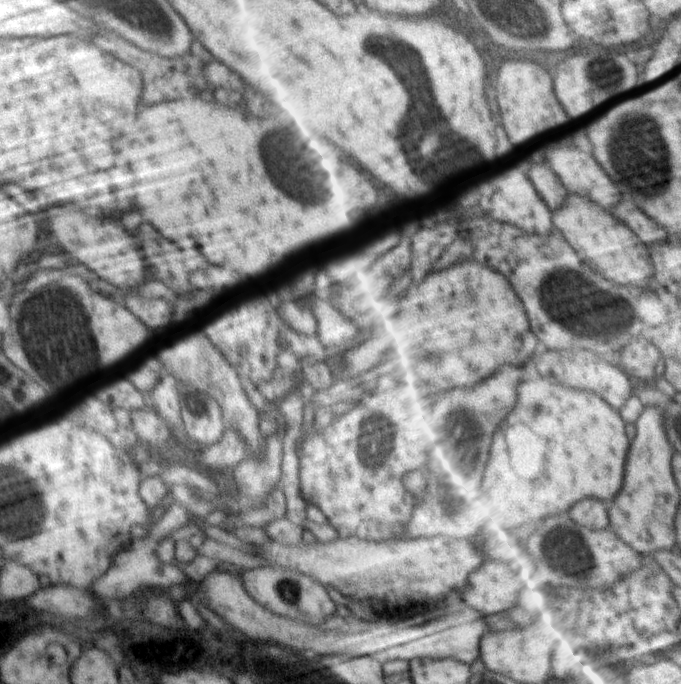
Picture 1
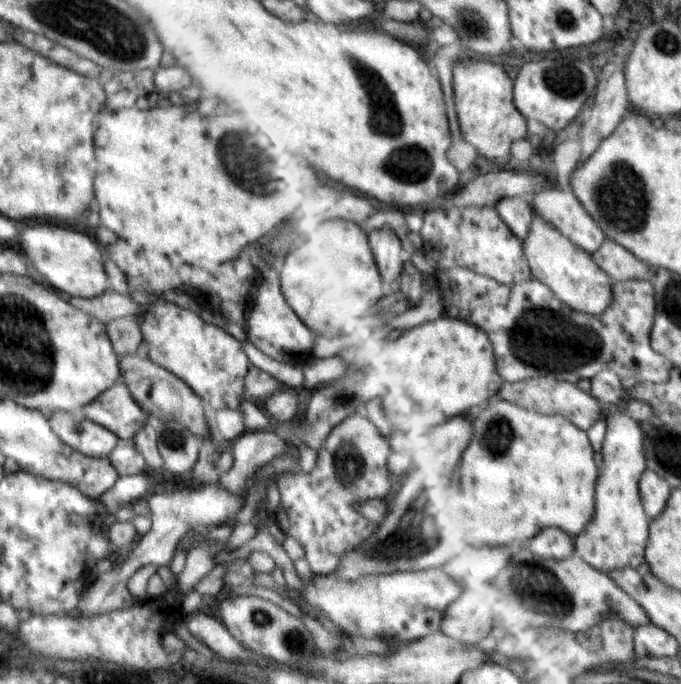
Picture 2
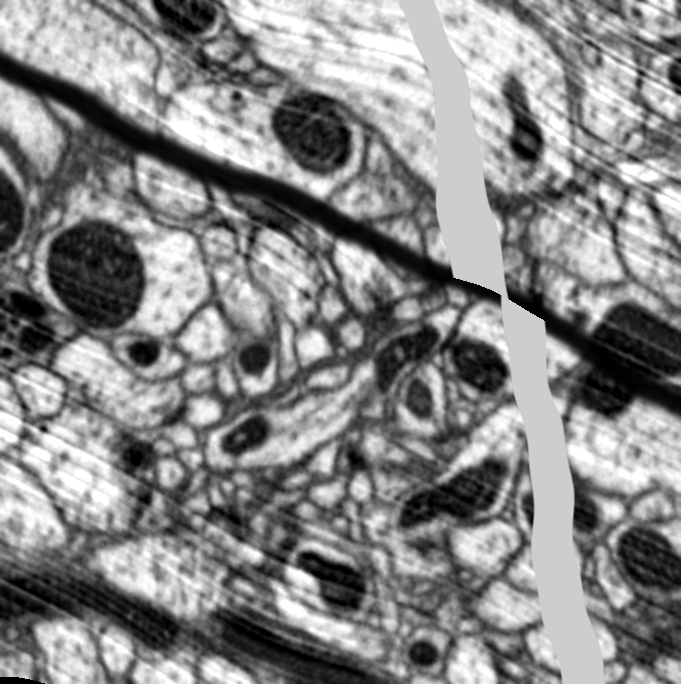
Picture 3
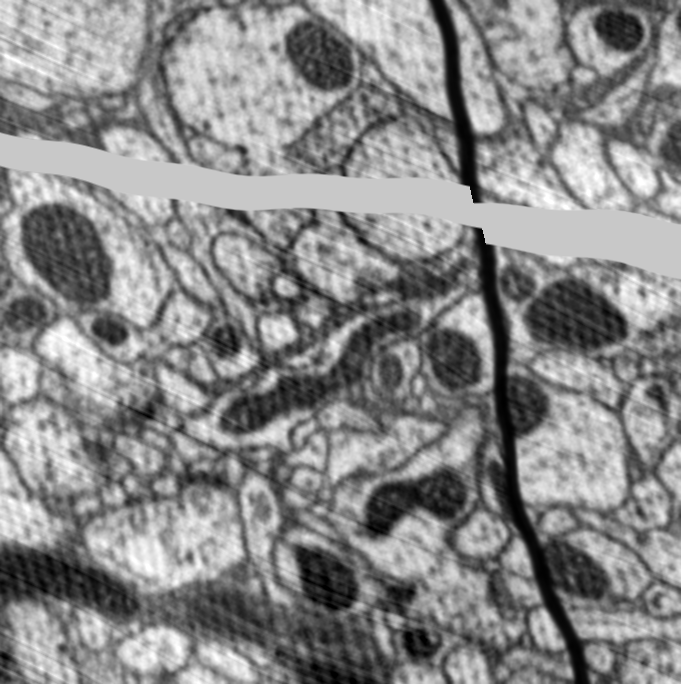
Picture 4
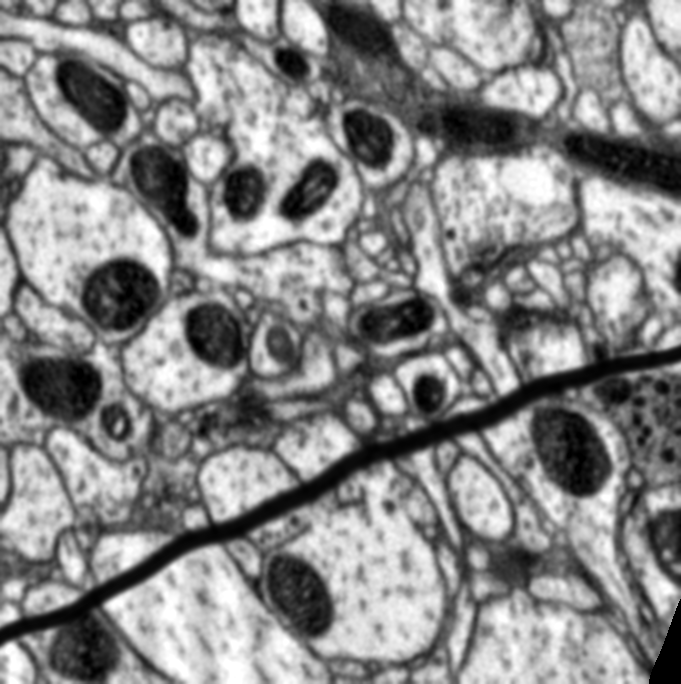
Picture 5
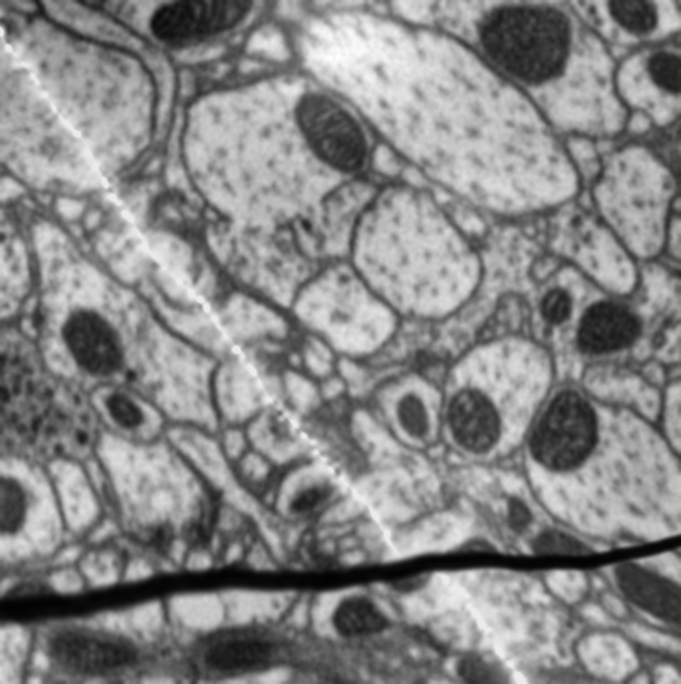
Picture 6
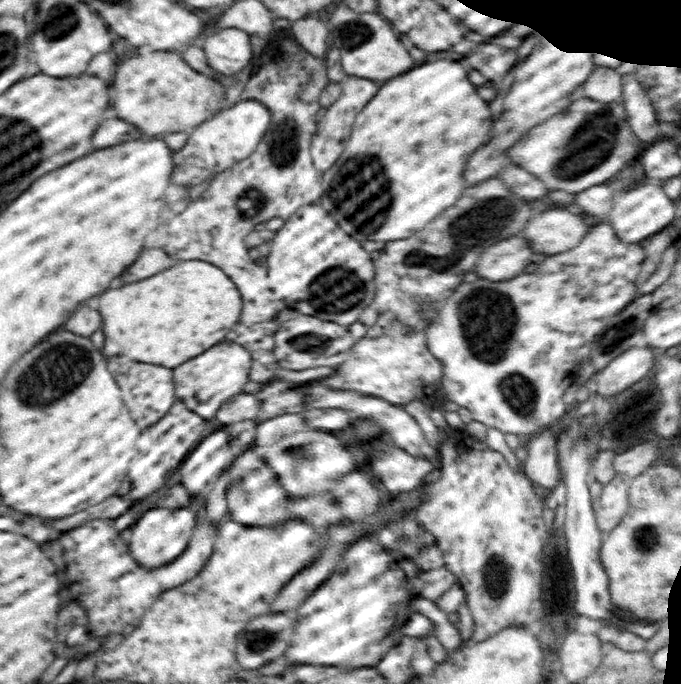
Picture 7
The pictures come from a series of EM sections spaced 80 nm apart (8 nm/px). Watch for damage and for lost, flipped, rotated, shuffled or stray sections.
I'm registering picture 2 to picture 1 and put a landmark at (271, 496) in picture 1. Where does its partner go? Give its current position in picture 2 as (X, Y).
(238, 528)

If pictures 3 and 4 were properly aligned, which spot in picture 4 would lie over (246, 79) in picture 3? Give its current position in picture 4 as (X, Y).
(262, 4)

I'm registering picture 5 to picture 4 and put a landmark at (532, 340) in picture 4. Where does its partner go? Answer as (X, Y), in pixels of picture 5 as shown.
(99, 362)

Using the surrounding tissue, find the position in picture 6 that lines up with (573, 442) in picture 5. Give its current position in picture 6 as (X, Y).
(91, 353)

